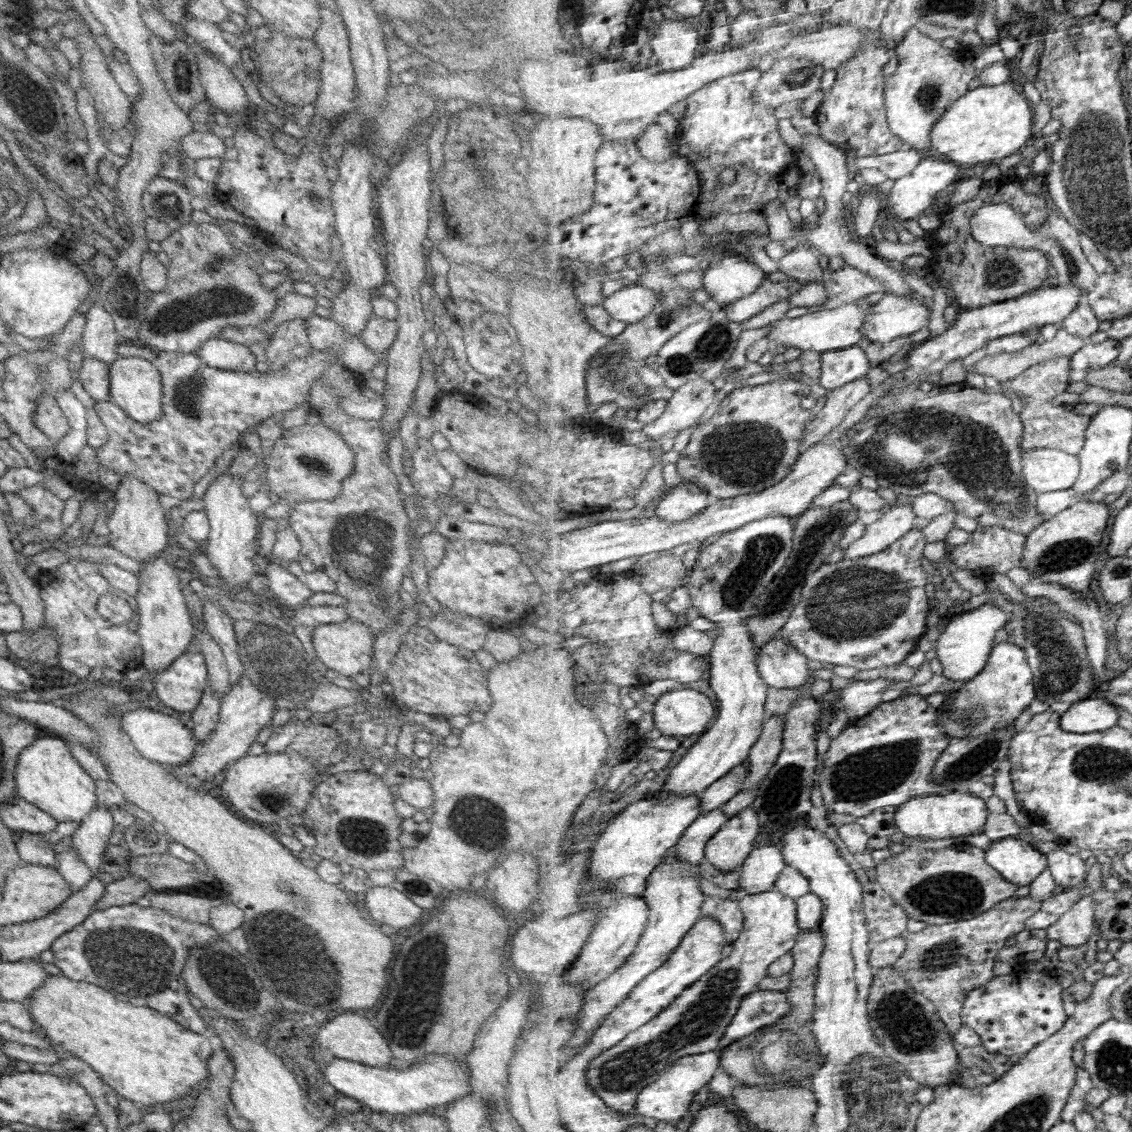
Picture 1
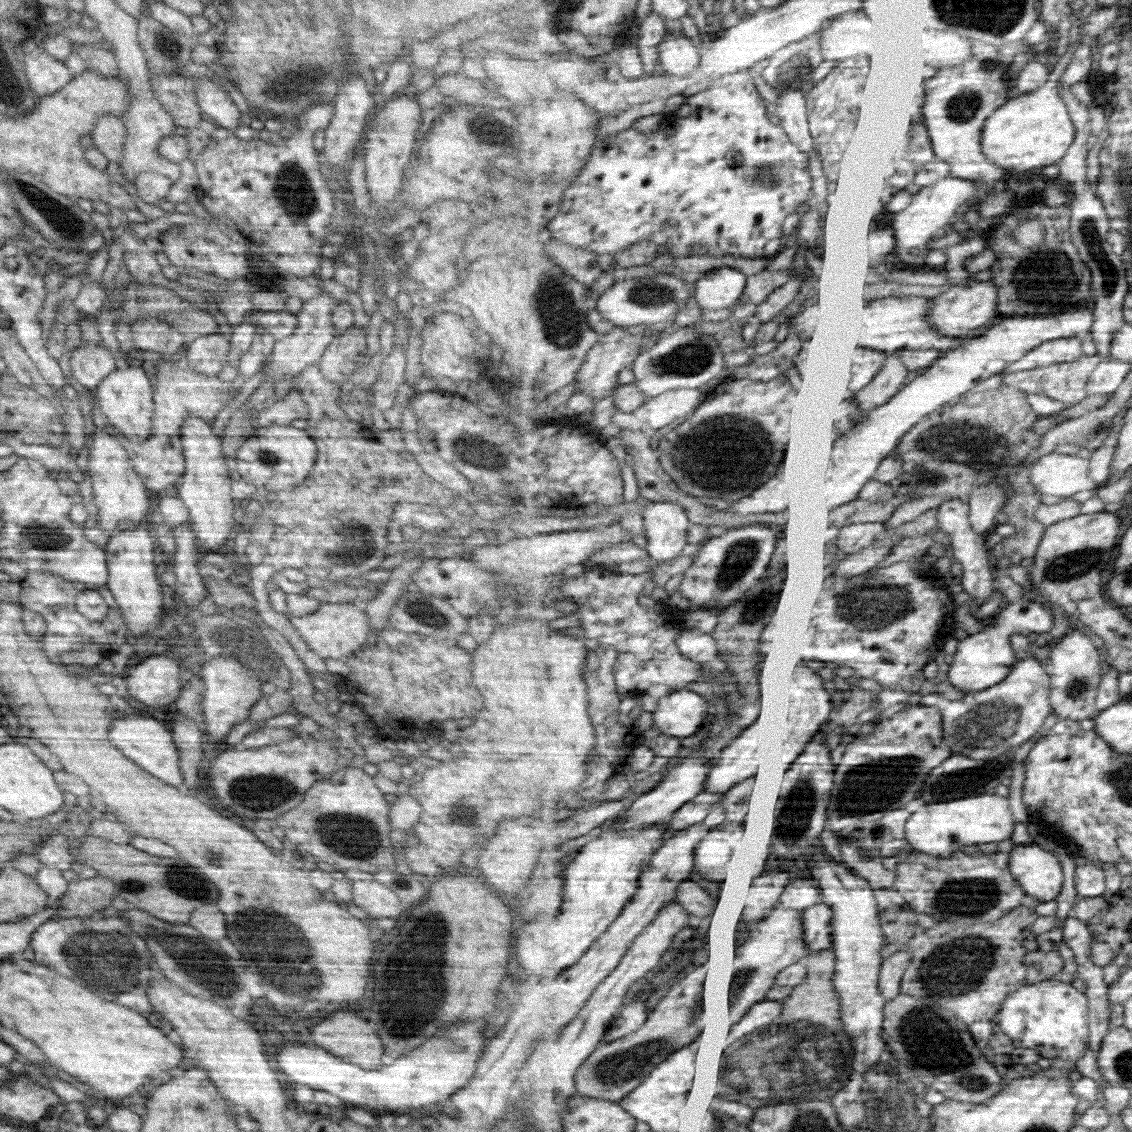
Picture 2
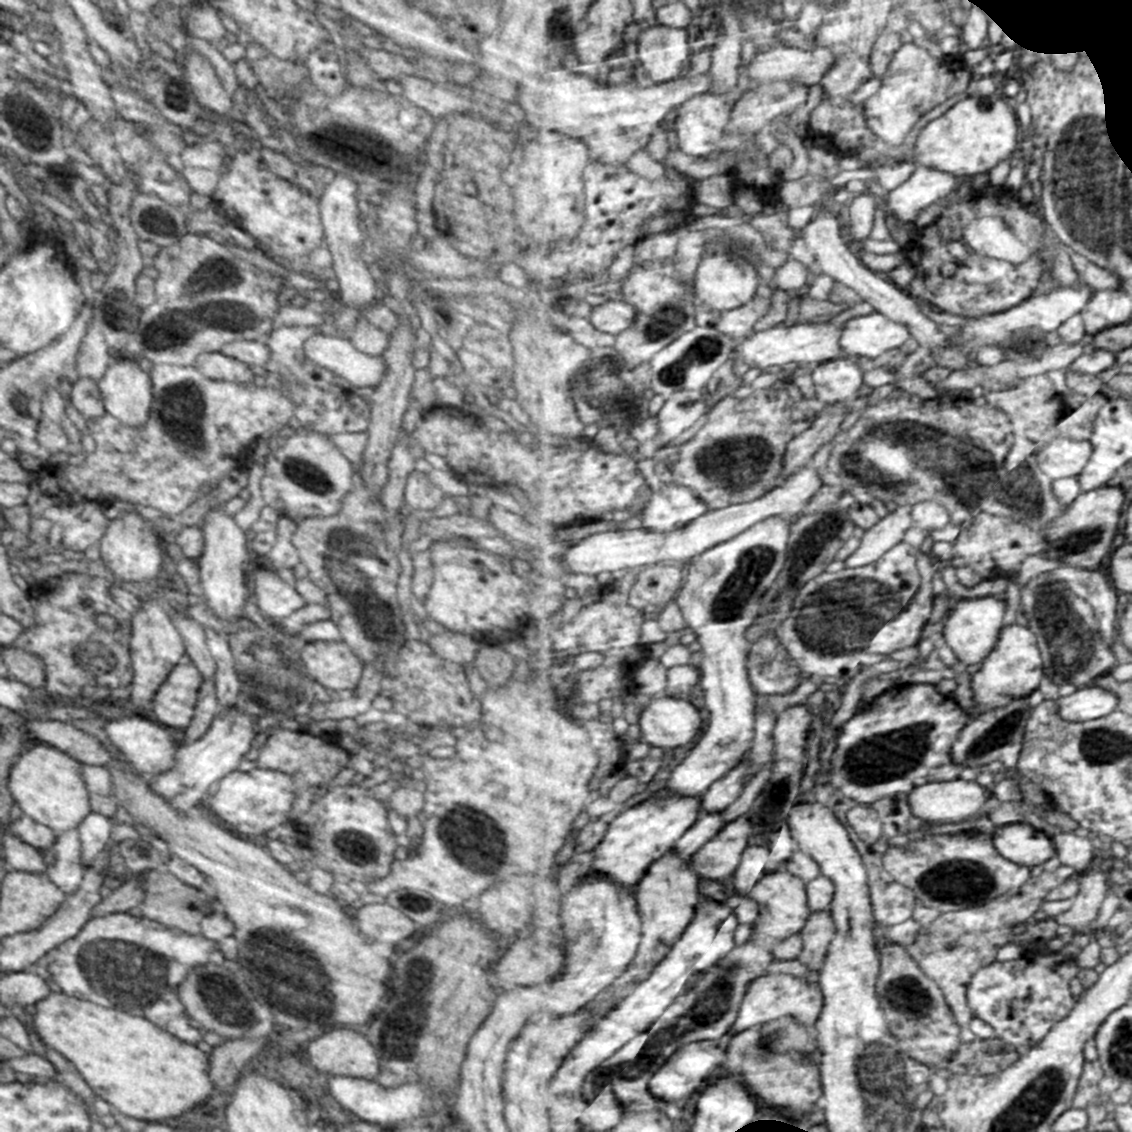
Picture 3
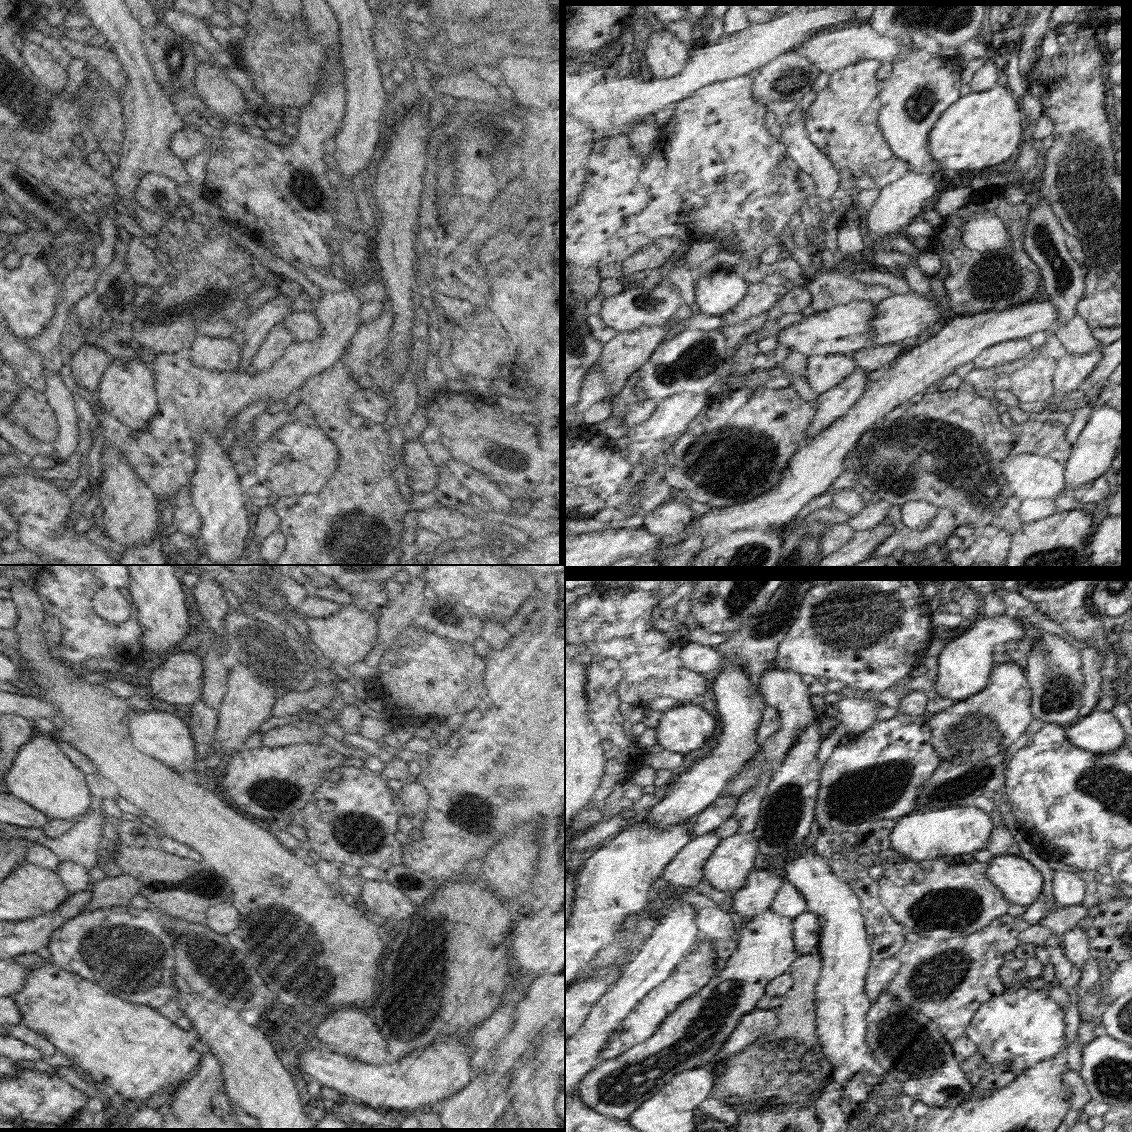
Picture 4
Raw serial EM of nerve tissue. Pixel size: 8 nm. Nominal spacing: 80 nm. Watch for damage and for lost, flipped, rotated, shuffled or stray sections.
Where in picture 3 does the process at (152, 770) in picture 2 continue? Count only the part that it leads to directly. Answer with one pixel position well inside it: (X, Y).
(150, 750)

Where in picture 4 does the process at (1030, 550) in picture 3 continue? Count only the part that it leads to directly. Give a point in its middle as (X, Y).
(990, 545)

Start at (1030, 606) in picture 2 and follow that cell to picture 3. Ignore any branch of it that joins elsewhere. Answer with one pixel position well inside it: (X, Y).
(973, 629)

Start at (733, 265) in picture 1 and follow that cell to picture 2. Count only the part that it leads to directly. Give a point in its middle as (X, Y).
(723, 288)

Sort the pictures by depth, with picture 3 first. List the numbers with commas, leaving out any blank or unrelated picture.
3, 1, 4, 2

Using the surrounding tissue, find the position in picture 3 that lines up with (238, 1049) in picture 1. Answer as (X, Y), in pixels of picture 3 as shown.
(229, 1062)

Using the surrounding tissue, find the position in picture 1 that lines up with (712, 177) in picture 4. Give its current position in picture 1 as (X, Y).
(723, 171)

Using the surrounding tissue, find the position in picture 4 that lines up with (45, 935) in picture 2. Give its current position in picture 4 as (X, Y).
(63, 935)

